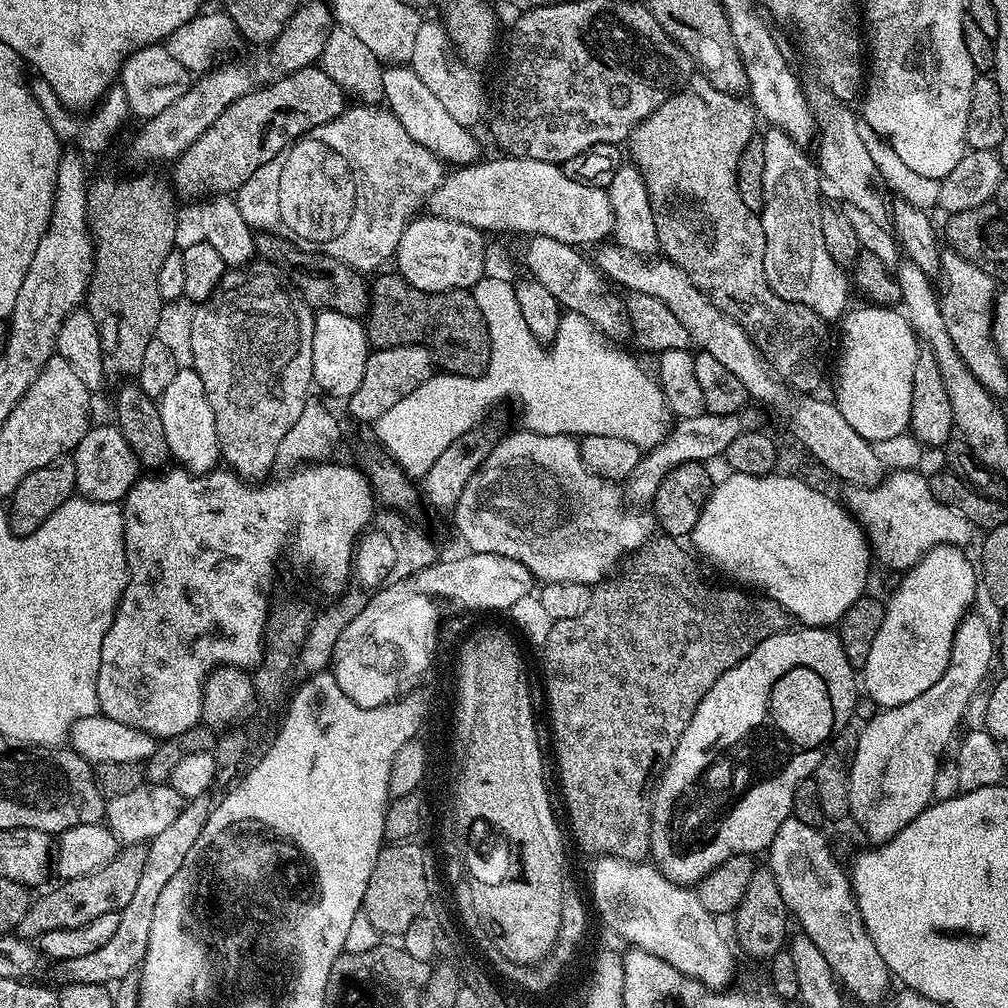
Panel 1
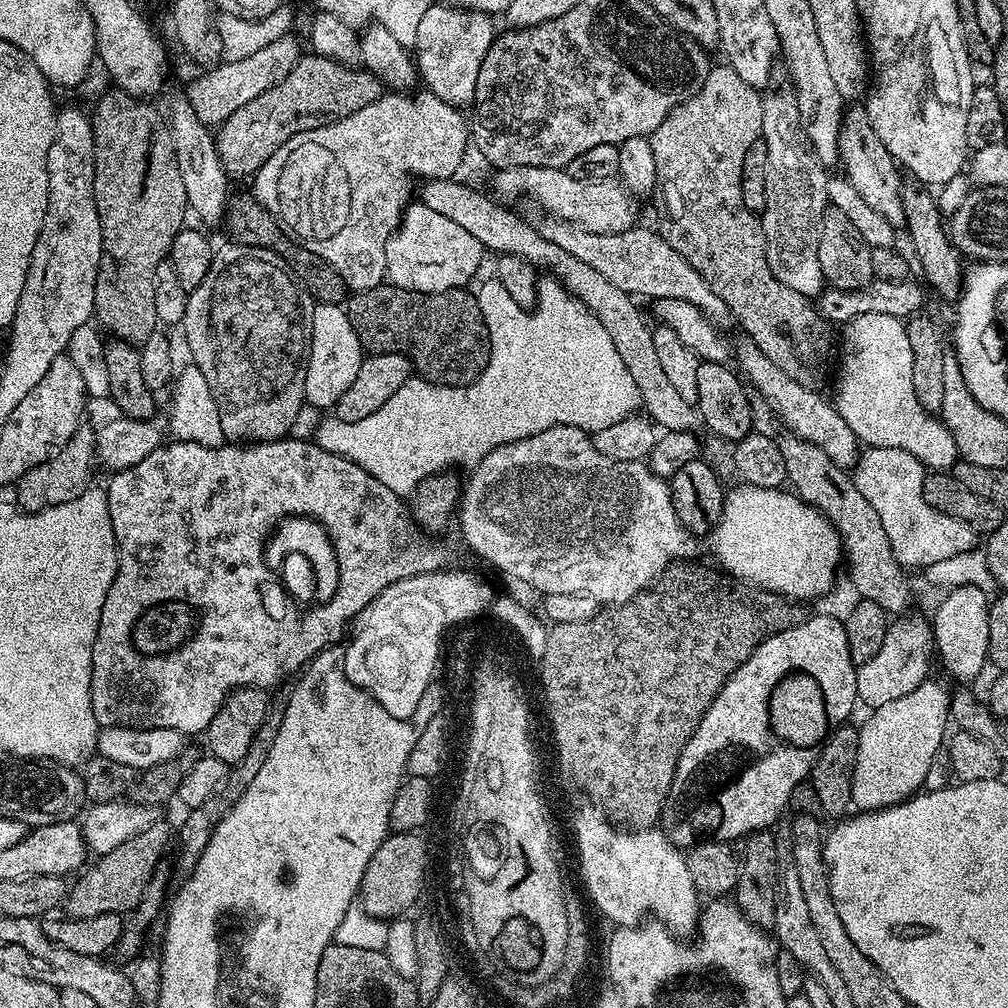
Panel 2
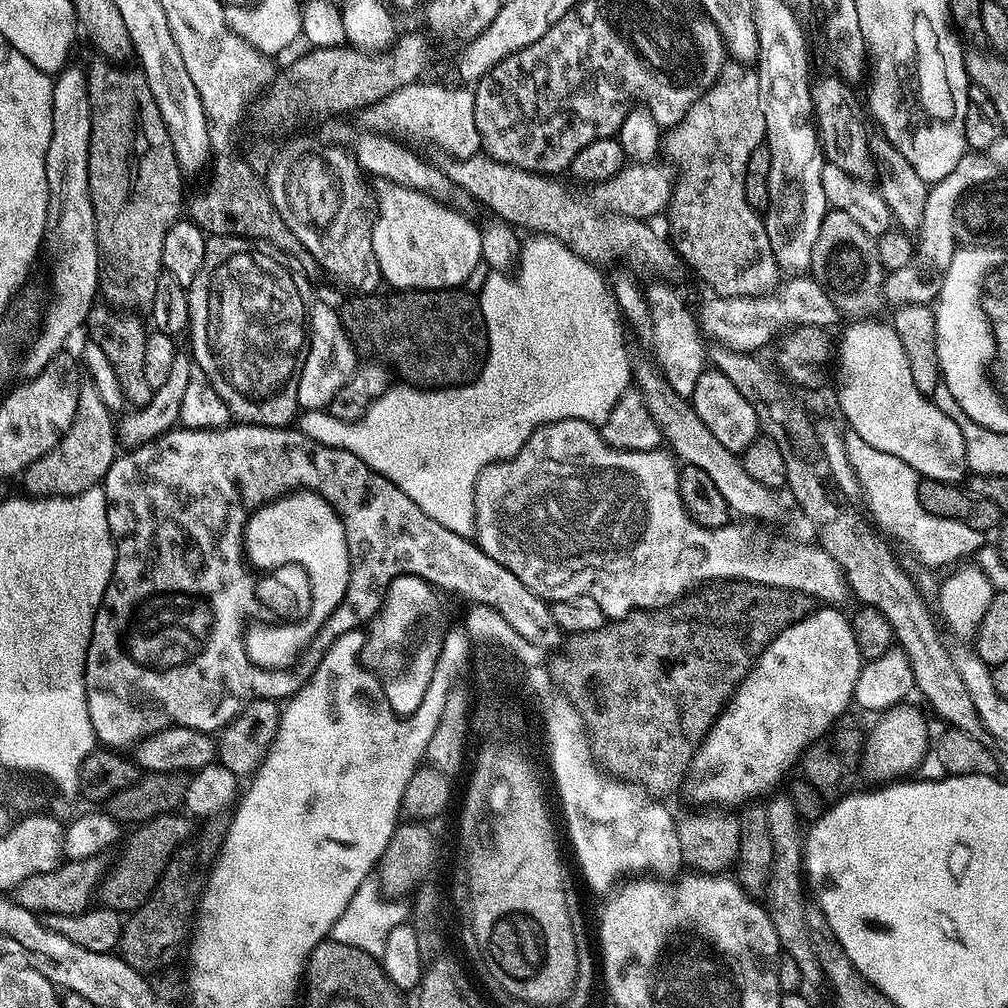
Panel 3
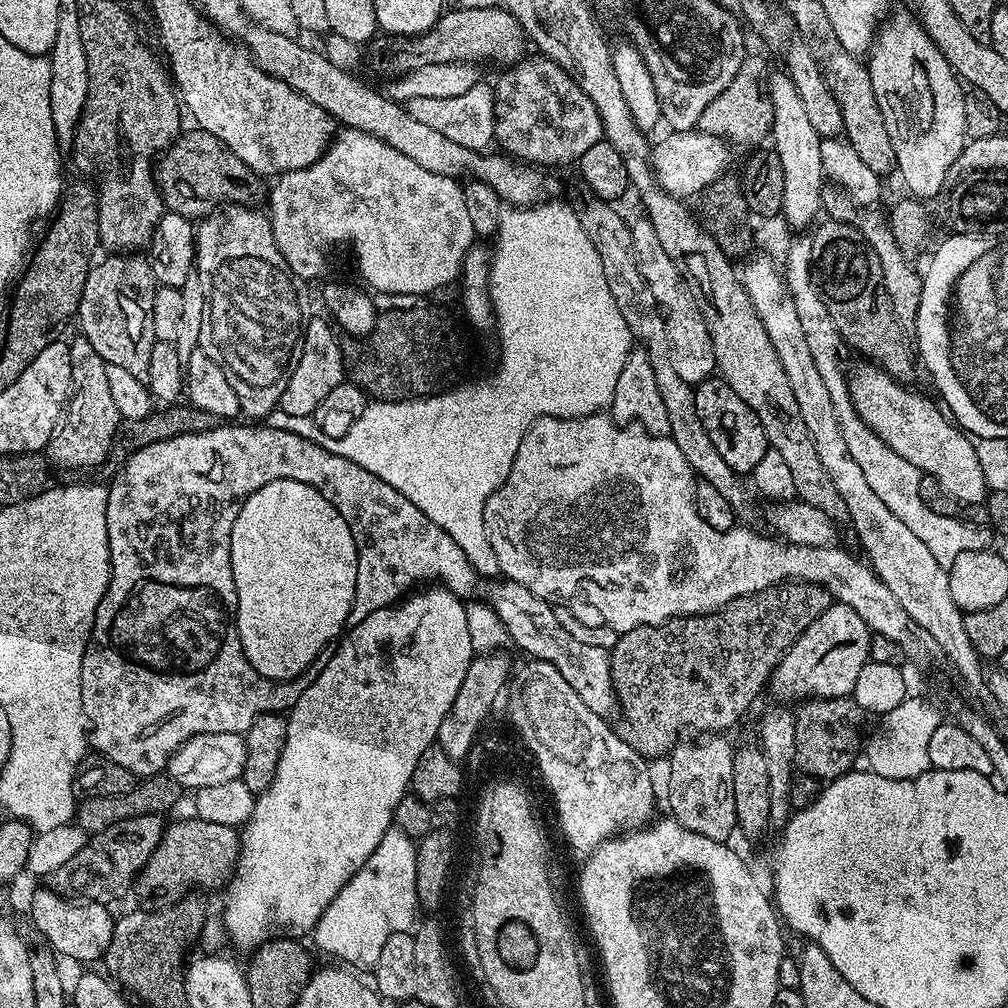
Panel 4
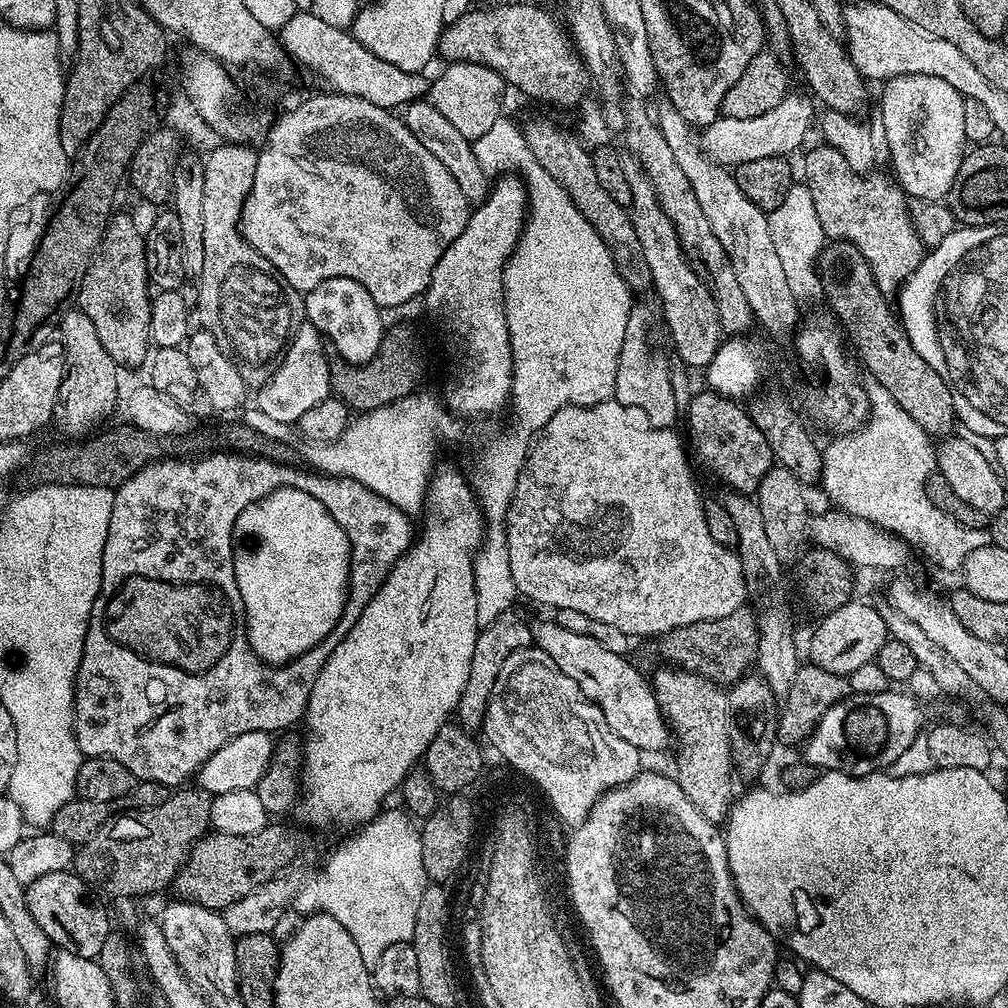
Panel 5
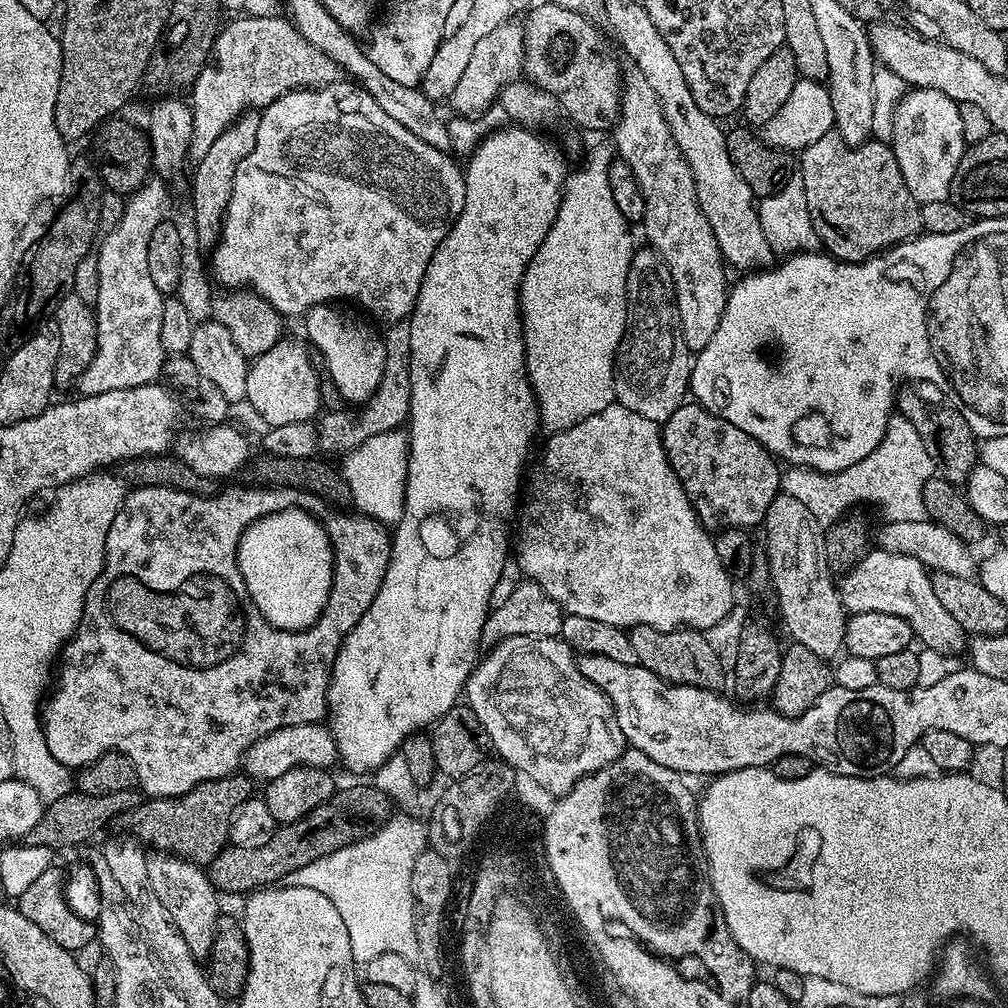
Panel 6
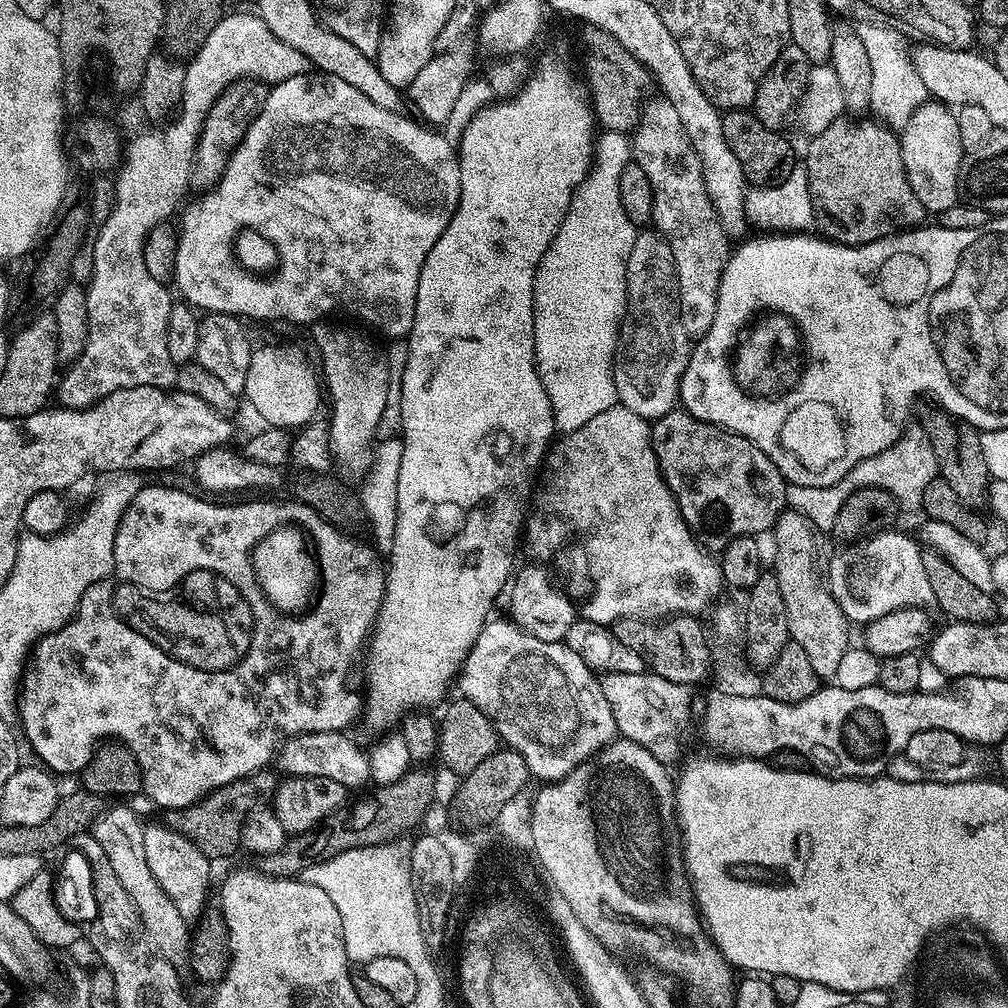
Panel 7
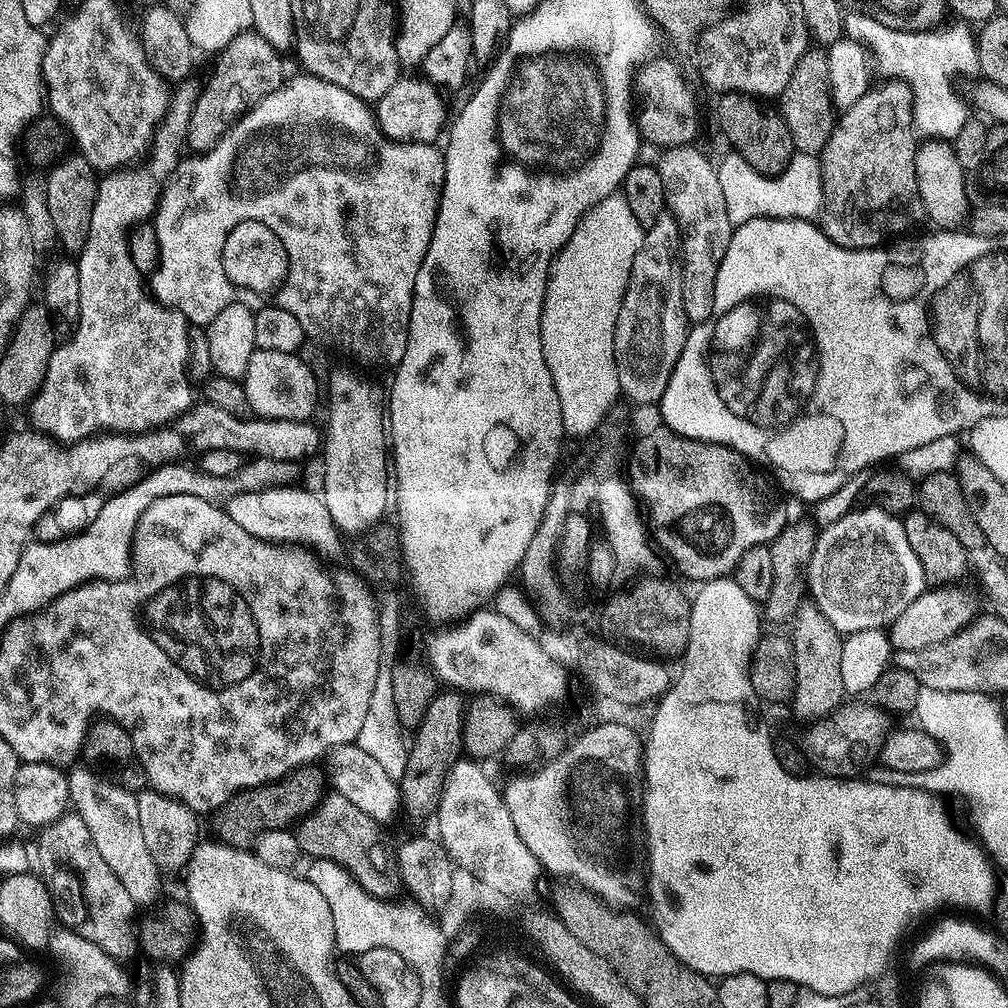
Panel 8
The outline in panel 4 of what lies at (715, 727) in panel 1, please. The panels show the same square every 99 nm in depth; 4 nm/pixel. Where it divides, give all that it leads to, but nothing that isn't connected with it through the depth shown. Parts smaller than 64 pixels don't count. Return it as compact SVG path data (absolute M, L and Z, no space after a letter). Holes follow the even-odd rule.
M833 602L817 620L810 622L810 626L796 639L794 646L790 646L790 650L784 652L783 658L776 663L776 669L772 671L770 688L773 688L784 702L804 702L809 698L829 700L835 696L851 696L862 666L869 661L868 651L872 637L873 633L869 632L866 622L862 622L862 618L858 618L858 614L854 614L850 606Z

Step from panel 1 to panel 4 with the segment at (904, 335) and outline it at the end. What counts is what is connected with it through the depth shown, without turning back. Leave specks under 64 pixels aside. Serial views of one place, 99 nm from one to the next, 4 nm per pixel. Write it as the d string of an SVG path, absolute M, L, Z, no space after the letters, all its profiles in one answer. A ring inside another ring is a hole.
M871 362L851 369L848 382L854 410L894 454L902 454L921 474L933 476L954 498L967 504L985 503L989 489L971 439L922 393L911 392L908 387Z

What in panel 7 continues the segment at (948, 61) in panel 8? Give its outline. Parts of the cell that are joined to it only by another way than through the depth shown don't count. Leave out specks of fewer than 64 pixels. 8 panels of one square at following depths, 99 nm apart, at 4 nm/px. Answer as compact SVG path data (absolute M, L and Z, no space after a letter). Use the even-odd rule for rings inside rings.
M864 22L855 34L866 50L866 62L870 62L870 105L873 109L884 108L883 123L893 130L903 130L918 109L929 103L930 97L916 69L916 61L909 50L905 33L899 27L887 28L884 24Z

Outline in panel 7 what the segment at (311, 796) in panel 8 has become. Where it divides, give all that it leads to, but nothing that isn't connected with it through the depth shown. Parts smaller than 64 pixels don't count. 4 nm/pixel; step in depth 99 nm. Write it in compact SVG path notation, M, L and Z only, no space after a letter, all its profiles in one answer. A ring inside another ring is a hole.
M261 770L252 776L244 776L241 780L215 788L204 799L190 805L189 808L173 811L171 823L178 826L178 831L212 862L217 862L223 856L232 856L240 848L240 835L246 818L256 808L265 807L276 795L278 776L275 771L273 772Z

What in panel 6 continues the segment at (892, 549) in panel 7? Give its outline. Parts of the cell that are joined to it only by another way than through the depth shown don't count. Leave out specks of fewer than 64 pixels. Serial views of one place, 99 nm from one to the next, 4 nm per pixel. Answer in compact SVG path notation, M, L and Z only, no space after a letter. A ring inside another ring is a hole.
M870 550L853 568L847 569L843 576L844 581L841 579L838 584L840 601L849 613L898 614L898 618L906 618L906 622L910 622L915 639L919 643L921 640L926 647L933 648L936 652L952 652L960 643L960 647L965 643L966 633L962 630L962 626L958 626L958 622L954 622L953 616L942 607L942 602L938 602L937 596L934 595L934 586L929 569L912 556Z

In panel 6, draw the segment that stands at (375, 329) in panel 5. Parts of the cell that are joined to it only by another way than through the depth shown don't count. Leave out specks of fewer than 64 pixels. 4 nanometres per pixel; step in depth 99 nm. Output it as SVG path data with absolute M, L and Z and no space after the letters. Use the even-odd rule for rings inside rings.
M332 302L314 306L303 317L302 323L308 331L307 343L320 351L324 364L328 367L327 379L334 382L341 401L348 400L352 406L363 406L378 390L386 366L386 350L381 333L375 332L368 324L355 320L343 312L343 307ZM316 347L316 348L315 348Z

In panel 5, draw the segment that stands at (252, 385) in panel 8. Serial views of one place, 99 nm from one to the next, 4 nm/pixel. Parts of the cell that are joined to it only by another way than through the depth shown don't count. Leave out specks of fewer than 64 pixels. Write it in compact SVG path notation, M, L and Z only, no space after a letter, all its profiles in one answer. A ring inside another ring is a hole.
M307 322L301 323L300 327L292 333L292 339L288 347L284 349L275 365L276 373L268 380L268 385L254 396L255 407L269 418L275 418L278 422L286 422L295 425L306 410L318 406L318 402L329 399L332 387L330 386L330 361L324 353L326 341L314 325Z

